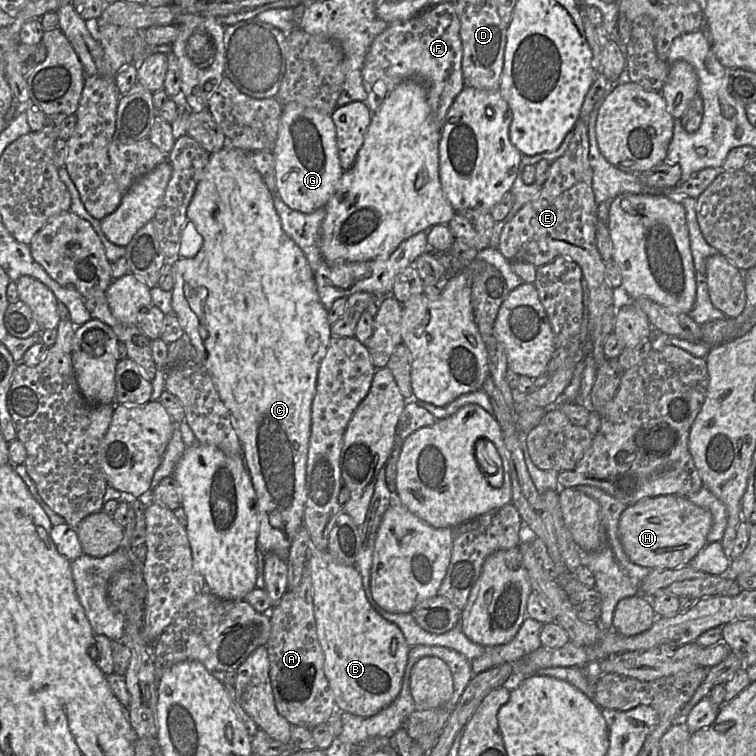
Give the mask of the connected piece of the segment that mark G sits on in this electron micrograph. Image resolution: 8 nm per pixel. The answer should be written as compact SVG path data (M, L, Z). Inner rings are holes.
M290 102L282 107L280 129L273 147L276 194L293 210L302 213L326 206L343 175L330 114Z

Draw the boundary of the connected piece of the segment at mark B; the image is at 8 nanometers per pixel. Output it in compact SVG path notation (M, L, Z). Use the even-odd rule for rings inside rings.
M311 547L308 567L316 633L324 655L323 670L336 708L362 717L372 716L387 707L399 694L410 646L400 628L372 608L365 595L361 574L354 565L344 564L328 551L313 551Z

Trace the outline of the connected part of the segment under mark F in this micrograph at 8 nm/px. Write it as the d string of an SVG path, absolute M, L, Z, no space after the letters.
M449 1L425 9L407 20L388 24L387 28L373 40L365 56L362 84L367 98L364 103L373 114L398 84L409 79L418 80L426 89L431 117L441 128L451 104L464 87L462 55L460 20Z

